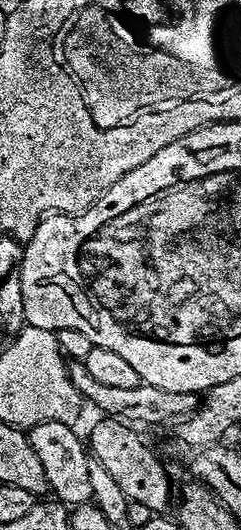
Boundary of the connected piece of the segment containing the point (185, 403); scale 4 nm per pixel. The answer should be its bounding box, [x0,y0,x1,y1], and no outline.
[69,361,200,425]

